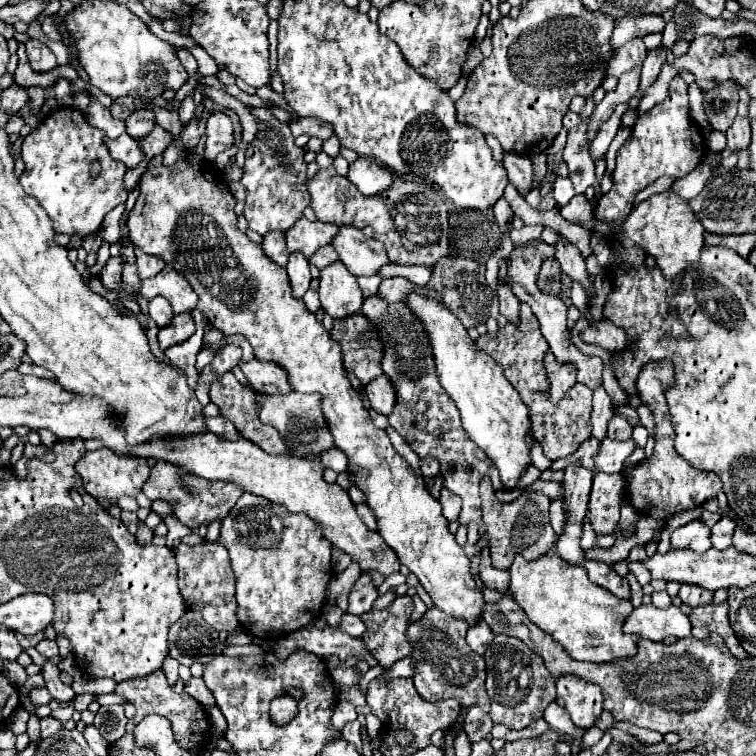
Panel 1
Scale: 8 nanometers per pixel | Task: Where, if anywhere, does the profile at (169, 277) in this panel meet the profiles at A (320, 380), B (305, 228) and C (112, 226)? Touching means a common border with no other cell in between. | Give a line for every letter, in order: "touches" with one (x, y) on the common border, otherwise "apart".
A: touches (185, 280)
B: apart
C: apart

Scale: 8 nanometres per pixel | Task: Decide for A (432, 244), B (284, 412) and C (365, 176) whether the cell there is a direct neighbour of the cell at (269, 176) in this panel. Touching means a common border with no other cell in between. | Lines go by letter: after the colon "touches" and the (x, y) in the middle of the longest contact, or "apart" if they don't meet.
A: touches (308, 192)
B: apart
C: apart

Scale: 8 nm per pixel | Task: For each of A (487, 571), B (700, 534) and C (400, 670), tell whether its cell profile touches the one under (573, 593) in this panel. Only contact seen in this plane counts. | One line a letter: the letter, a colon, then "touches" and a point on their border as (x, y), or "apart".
A: touches (508, 581)
B: apart
C: apart

